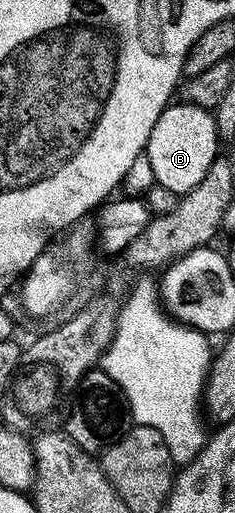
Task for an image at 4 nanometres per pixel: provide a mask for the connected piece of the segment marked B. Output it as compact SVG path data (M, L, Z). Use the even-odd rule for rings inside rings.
M177 101L166 107L159 121L155 121L155 129L151 129L151 137L143 153L149 159L155 182L171 189L180 197L195 189L199 181L203 181L203 176L219 157L217 143L219 144L219 136L214 112Z

